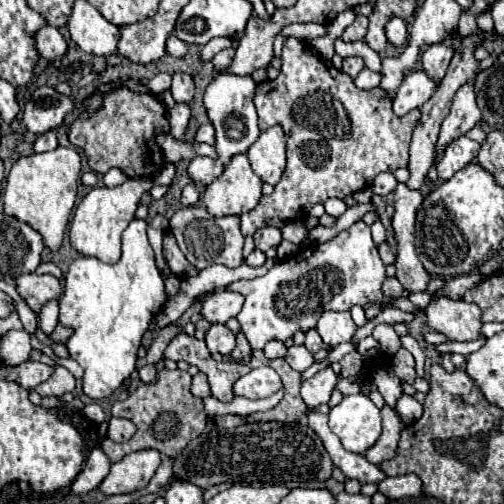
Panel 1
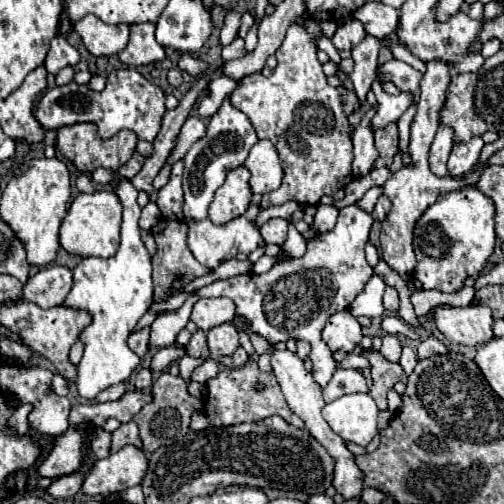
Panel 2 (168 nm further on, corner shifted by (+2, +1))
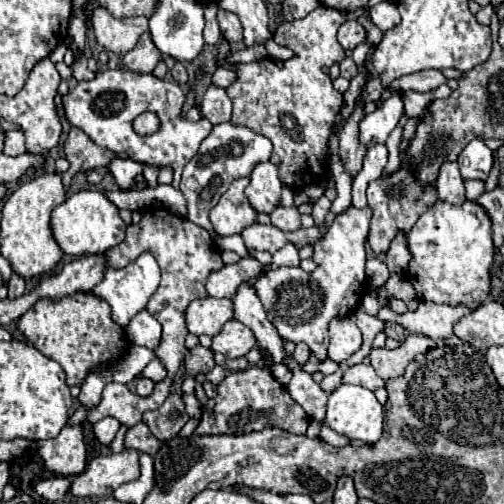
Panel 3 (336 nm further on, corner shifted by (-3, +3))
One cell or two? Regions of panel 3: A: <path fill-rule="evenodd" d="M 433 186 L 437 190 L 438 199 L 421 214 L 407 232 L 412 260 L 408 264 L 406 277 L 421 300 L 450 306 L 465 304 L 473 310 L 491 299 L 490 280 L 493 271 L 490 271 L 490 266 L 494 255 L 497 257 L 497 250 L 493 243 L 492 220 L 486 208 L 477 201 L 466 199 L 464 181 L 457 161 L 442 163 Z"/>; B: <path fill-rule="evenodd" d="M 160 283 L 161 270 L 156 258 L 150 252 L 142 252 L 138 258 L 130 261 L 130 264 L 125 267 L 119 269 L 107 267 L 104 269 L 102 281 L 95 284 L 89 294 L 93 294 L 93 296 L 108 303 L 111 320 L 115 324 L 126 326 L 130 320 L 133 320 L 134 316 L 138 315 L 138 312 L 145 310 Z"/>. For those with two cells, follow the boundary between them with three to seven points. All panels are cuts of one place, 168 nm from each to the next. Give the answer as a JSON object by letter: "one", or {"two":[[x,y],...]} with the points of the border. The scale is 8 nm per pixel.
{"A":{"two":[[438,198],[457,204],[467,199]]},"B":"one"}

